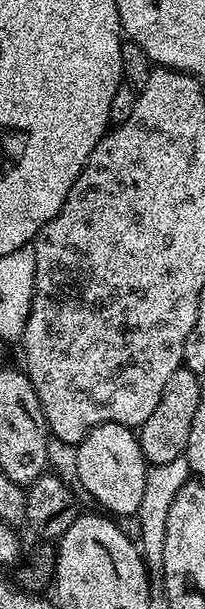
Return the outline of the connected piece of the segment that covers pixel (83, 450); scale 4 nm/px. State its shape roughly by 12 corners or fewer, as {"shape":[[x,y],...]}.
{"shape":[[131,427],[77,443],[77,485],[107,515],[137,515],[148,463]]}

